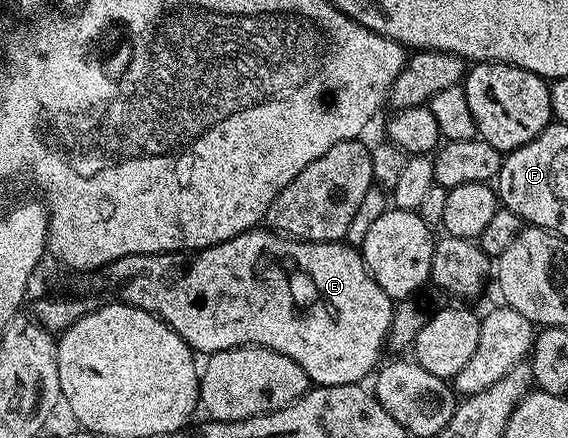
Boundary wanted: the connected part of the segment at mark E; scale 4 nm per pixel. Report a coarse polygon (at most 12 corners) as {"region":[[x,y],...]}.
{"region":[[257,226],[193,260],[123,256],[84,287],[196,354],[377,371],[394,301],[353,245]]}

